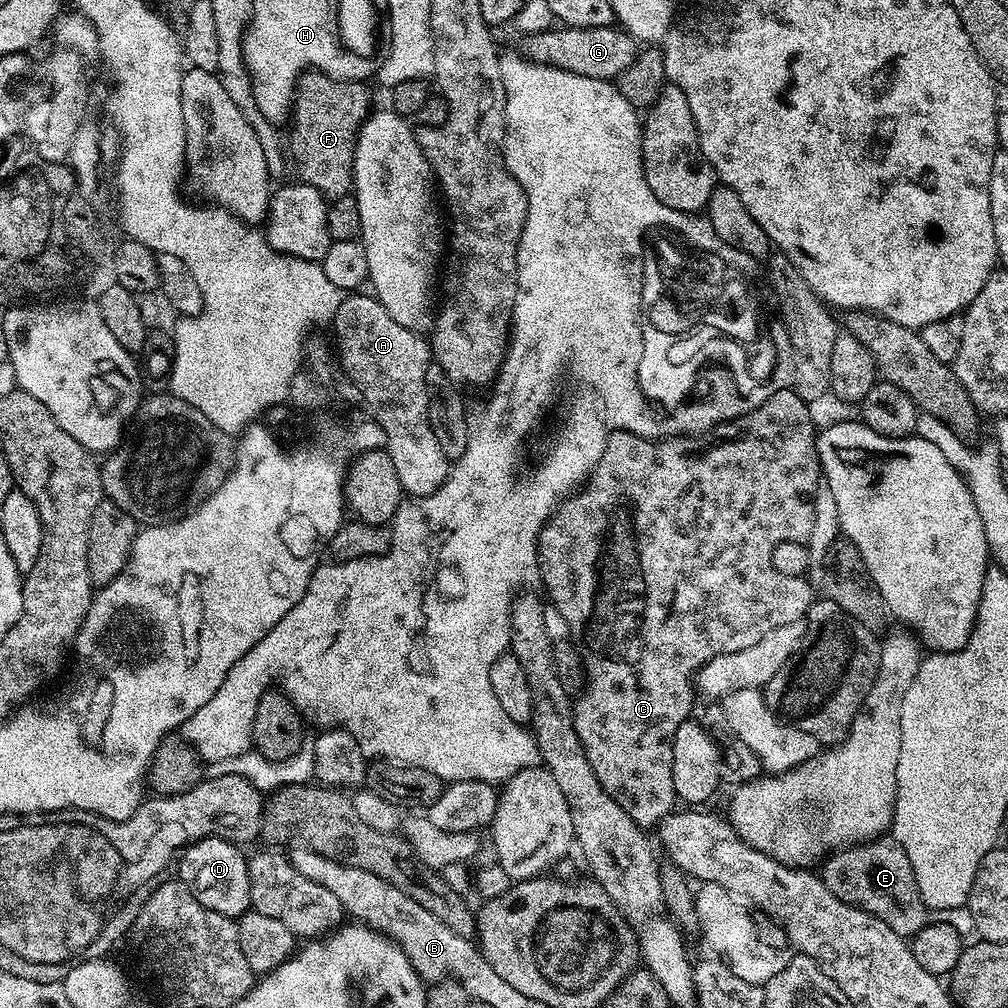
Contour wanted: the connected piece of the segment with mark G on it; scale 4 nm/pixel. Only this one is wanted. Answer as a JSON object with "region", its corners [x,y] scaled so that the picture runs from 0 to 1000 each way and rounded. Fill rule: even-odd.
{"region":[[[602,24],[601,26],[589,26],[588,28],[564,28],[557,27],[553,30],[545,30],[543,32],[529,32],[521,35],[519,55],[528,60],[531,63],[541,63],[547,67],[554,69],[562,69],[565,73],[573,73],[581,77],[593,77],[604,81],[610,80],[612,75],[617,73],[617,69],[621,69],[621,65],[625,65],[625,62],[629,62],[633,51],[633,41],[631,37],[626,36],[624,32],[620,32],[614,26]]]}

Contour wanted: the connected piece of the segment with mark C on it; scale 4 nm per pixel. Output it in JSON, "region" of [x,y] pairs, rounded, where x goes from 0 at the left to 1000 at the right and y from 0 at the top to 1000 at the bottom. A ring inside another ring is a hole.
{"region":[[[785,384],[772,387],[760,399],[756,399],[756,403],[752,403],[748,407],[744,407],[738,413],[725,418],[721,421],[711,421],[708,428],[701,435],[681,435],[677,438],[669,438],[668,436],[662,437],[642,437],[640,433],[634,433],[628,429],[608,429],[603,434],[601,442],[597,446],[597,454],[593,454],[593,458],[589,462],[589,466],[584,470],[582,476],[578,477],[577,483],[566,489],[563,494],[556,497],[556,503],[548,509],[540,525],[536,528],[536,536],[603,536],[603,567],[601,567],[601,577],[599,577],[599,585],[593,597],[593,605],[591,605],[591,613],[587,619],[587,643],[591,647],[583,647],[581,645],[573,645],[574,650],[579,657],[579,667],[583,670],[583,676],[579,679],[579,688],[574,691],[570,691],[567,699],[567,711],[569,712],[569,724],[573,728],[573,732],[577,736],[577,740],[581,744],[581,752],[585,752],[585,760],[589,762],[589,768],[593,772],[593,776],[597,776],[597,784],[601,784],[601,788],[605,788],[609,792],[609,796],[613,796],[613,800],[617,800],[617,804],[625,810],[630,817],[634,817],[639,823],[646,822],[654,818],[656,813],[660,813],[662,810],[672,801],[673,791],[669,784],[669,728],[673,728],[673,720],[677,720],[677,716],[684,713],[687,707],[687,687],[688,690],[688,676],[690,668],[696,661],[700,661],[700,657],[704,657],[708,653],[712,653],[712,649],[728,649],[728,645],[740,645],[740,641],[748,641],[748,637],[753,637],[759,631],[764,629],[764,625],[772,625],[772,621],[780,621],[789,615],[798,615],[802,610],[802,602],[806,600],[808,588],[806,583],[801,579],[798,571],[781,571],[775,569],[772,565],[768,565],[768,542],[772,542],[776,538],[792,538],[798,540],[804,534],[804,530],[808,526],[808,498],[810,497],[810,487],[815,478],[815,469],[813,466],[813,455],[810,449],[810,430],[811,422],[806,422],[806,409],[803,398],[795,395],[795,393]]]}

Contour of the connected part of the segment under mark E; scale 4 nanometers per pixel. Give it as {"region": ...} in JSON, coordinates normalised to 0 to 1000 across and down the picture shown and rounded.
{"region":[[[874,831],[861,833],[857,837],[846,837],[824,846],[816,857],[817,862],[813,862],[812,868],[817,874],[819,883],[823,883],[823,887],[827,887],[827,891],[835,891],[835,895],[867,907],[867,911],[879,915],[879,919],[883,919],[883,923],[887,923],[887,927],[903,931],[907,927],[911,927],[911,923],[915,923],[915,919],[922,917],[923,902],[915,895],[915,887],[911,883],[911,875],[907,871],[907,859],[903,859],[903,851],[899,851],[899,843],[895,843],[895,839],[889,833]]]}

